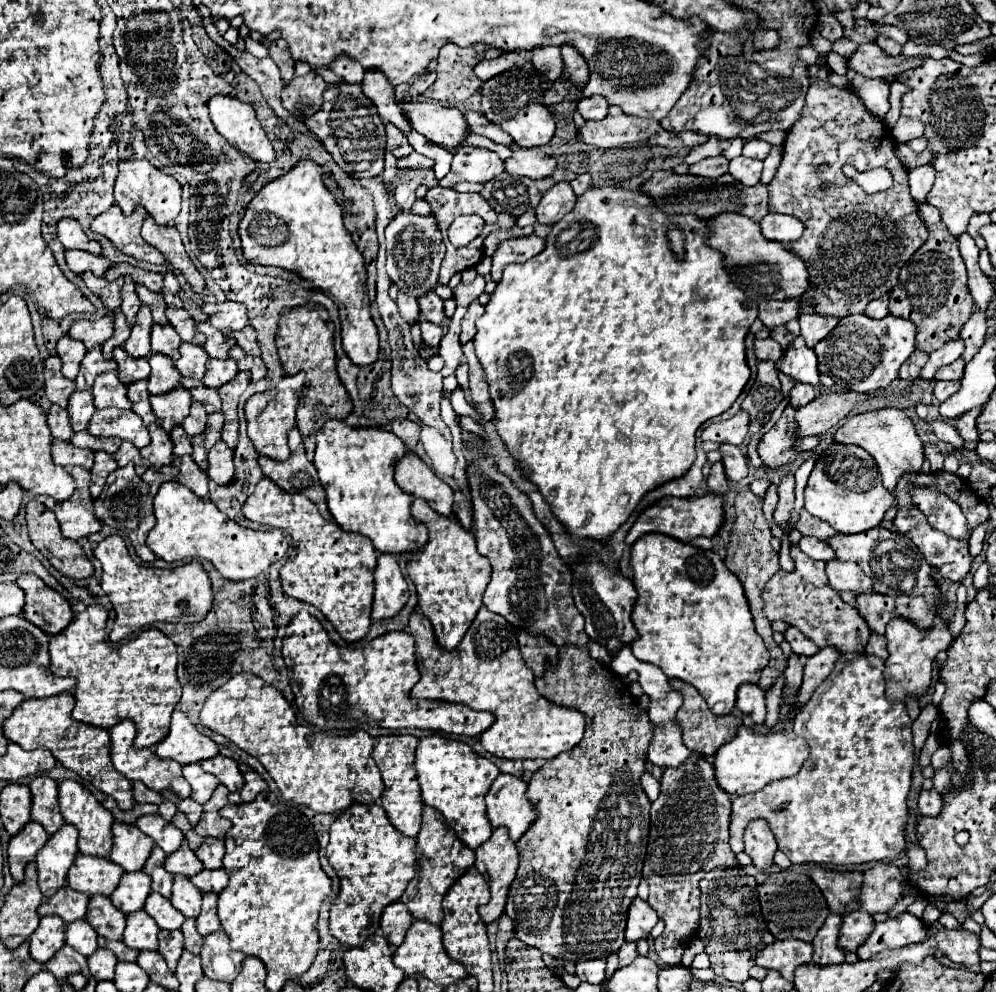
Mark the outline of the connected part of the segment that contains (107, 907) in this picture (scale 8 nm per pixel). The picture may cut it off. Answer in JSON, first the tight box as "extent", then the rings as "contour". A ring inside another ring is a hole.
{"extent":[85,896,125,940],"contour":[[[91,896],[87,906],[85,920],[93,926],[93,930],[107,940],[121,940],[125,930],[125,914],[117,910],[109,898]]]}

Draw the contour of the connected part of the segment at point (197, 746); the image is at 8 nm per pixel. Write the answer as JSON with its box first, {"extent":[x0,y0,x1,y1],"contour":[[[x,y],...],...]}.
{"extent":[155,710,219,766],"contour":[[[175,710],[171,720],[171,732],[163,742],[157,744],[155,752],[159,758],[171,758],[185,766],[217,756],[219,746],[209,736],[203,736],[181,710]]]}

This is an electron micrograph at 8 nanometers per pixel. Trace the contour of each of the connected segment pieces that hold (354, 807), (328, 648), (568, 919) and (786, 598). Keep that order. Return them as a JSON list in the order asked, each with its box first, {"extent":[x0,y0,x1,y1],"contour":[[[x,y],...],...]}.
[{"extent":[327,802,415,946],"contour":[[[353,802],[331,826],[331,838],[327,846],[327,860],[335,868],[341,890],[337,900],[331,906],[329,916],[329,928],[331,934],[345,946],[361,946],[373,932],[379,930],[381,912],[387,904],[393,904],[399,900],[403,890],[407,888],[409,880],[415,876],[415,838],[403,836],[387,818],[385,810],[379,804],[359,804]]]},{"extent":[283,610,493,736],"contour":[[[301,610],[289,624],[287,624],[287,634],[283,638],[283,658],[285,658],[285,664],[287,664],[287,670],[289,670],[289,684],[291,684],[291,690],[295,694],[295,704],[303,716],[305,722],[313,724],[313,726],[319,726],[321,730],[349,730],[351,726],[357,726],[365,720],[373,720],[375,724],[379,724],[381,728],[423,728],[423,730],[443,730],[443,732],[449,732],[449,734],[457,734],[457,736],[477,736],[481,732],[485,732],[491,724],[493,724],[493,714],[489,712],[477,712],[477,710],[471,710],[463,704],[451,704],[451,702],[441,702],[441,700],[417,700],[417,704],[409,698],[409,690],[413,688],[413,682],[419,682],[419,670],[417,670],[417,664],[415,664],[415,646],[413,646],[413,636],[407,634],[407,632],[387,632],[387,634],[381,634],[377,636],[375,640],[371,640],[369,644],[365,646],[337,646],[335,642],[329,640],[325,628],[321,626],[321,622],[311,616],[307,610]]]},{"extent":[505,646,653,960],"contour":[[[561,646],[559,648],[559,658],[557,664],[549,664],[549,668],[545,670],[545,676],[535,680],[537,690],[553,700],[555,704],[563,704],[563,706],[571,706],[577,708],[585,714],[587,718],[587,728],[585,728],[585,736],[583,740],[571,750],[571,752],[563,752],[561,756],[555,756],[553,760],[549,760],[549,768],[539,768],[537,772],[533,772],[529,786],[527,786],[527,796],[537,812],[537,818],[533,820],[533,824],[529,826],[529,830],[521,836],[521,840],[517,842],[517,850],[519,850],[519,870],[517,876],[509,888],[509,898],[507,898],[507,908],[505,914],[515,922],[515,936],[527,944],[527,946],[535,946],[545,954],[551,954],[553,958],[561,958],[561,960],[593,960],[593,958],[607,958],[611,952],[617,952],[617,948],[625,942],[625,920],[627,920],[627,908],[629,902],[637,896],[637,886],[641,880],[641,868],[643,868],[643,860],[645,860],[645,848],[647,848],[647,836],[649,836],[649,808],[651,802],[647,798],[647,794],[641,788],[641,774],[645,772],[645,762],[647,762],[647,746],[649,740],[653,738],[653,722],[649,720],[647,710],[643,710],[637,704],[637,698],[633,698],[633,694],[629,692],[629,688],[625,688],[625,682],[609,672],[607,666],[603,666],[601,662],[593,660],[587,654],[585,646]]]},{"extent":[761,544,871,652],"contour":[[[791,544],[791,558],[795,562],[795,570],[779,570],[775,576],[769,578],[769,584],[765,584],[765,592],[761,592],[761,598],[765,600],[767,620],[783,620],[799,628],[819,648],[835,646],[841,648],[841,652],[863,652],[865,644],[869,642],[871,630],[857,608],[845,604],[841,596],[833,588],[829,588],[825,562],[809,558],[805,552],[799,550],[797,544]]]}]

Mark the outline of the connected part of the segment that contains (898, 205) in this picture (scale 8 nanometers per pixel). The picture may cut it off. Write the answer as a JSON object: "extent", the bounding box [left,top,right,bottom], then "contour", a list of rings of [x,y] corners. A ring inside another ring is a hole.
{"extent":[769,80,929,318],"contour":[[[815,80],[815,82],[811,82],[811,86],[809,86],[809,90],[807,90],[805,106],[803,106],[803,110],[801,110],[801,118],[793,124],[793,128],[787,130],[787,140],[785,140],[785,144],[783,144],[783,160],[781,160],[781,166],[779,166],[777,174],[775,174],[775,178],[769,182],[769,212],[791,214],[791,216],[799,218],[799,220],[805,224],[805,232],[803,232],[801,240],[795,242],[795,244],[789,244],[789,246],[785,246],[785,248],[791,250],[791,252],[795,252],[797,256],[801,256],[801,258],[807,262],[809,280],[811,280],[811,284],[817,286],[817,296],[815,296],[815,302],[813,302],[817,314],[823,314],[823,316],[837,316],[837,318],[845,318],[845,316],[849,316],[849,314],[861,314],[861,312],[867,308],[867,304],[869,304],[871,300],[875,300],[875,298],[879,298],[879,296],[891,292],[891,288],[897,284],[897,276],[899,276],[899,270],[903,268],[903,264],[905,264],[905,262],[913,256],[913,252],[927,240],[927,234],[929,234],[929,232],[927,232],[925,224],[919,220],[917,204],[913,202],[913,198],[911,198],[911,194],[909,194],[907,174],[909,174],[909,170],[903,168],[901,162],[899,162],[897,156],[895,156],[895,140],[893,140],[889,128],[883,126],[883,122],[881,122],[879,118],[875,118],[875,116],[861,104],[861,100],[859,100],[849,88],[835,88],[835,86],[831,86],[827,80]],[[819,164],[829,164],[829,170],[827,170],[827,172],[819,172]],[[843,164],[855,166],[857,172],[865,172],[865,170],[869,170],[869,168],[873,168],[873,166],[885,166],[885,168],[891,170],[891,174],[893,174],[893,186],[891,186],[889,190],[885,190],[885,192],[867,194],[867,192],[863,192],[851,178],[847,178],[847,176],[841,172]],[[825,298],[829,298],[829,302],[831,302],[827,308],[825,308]]]}

